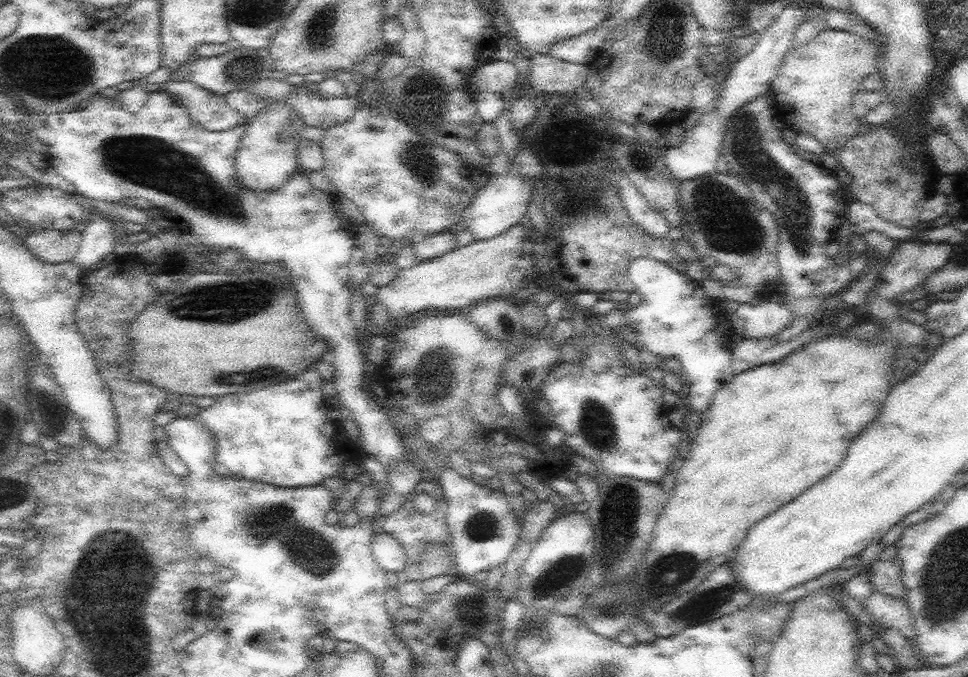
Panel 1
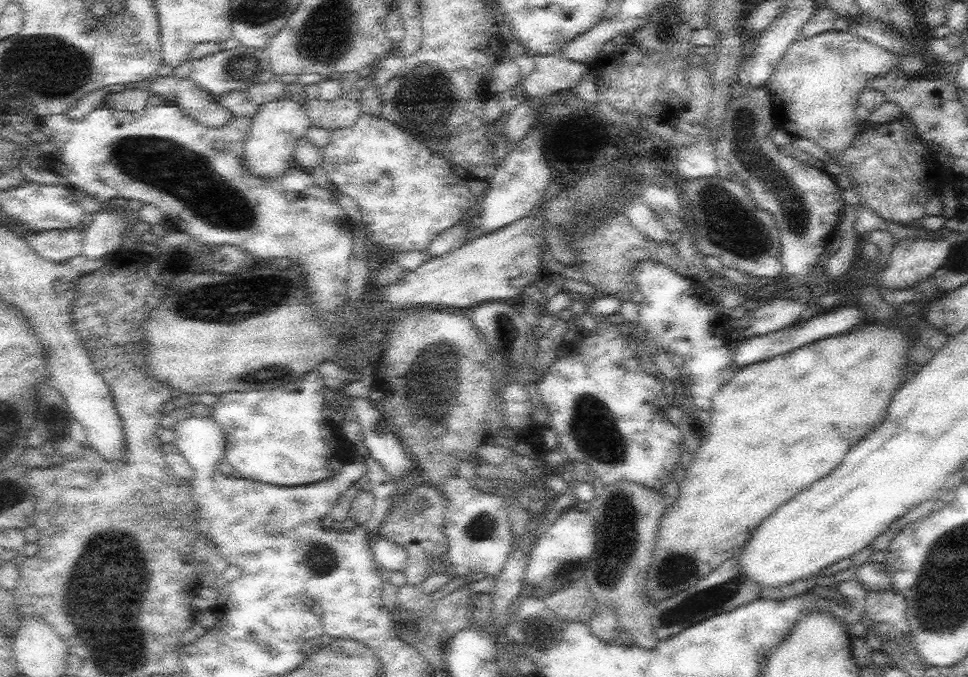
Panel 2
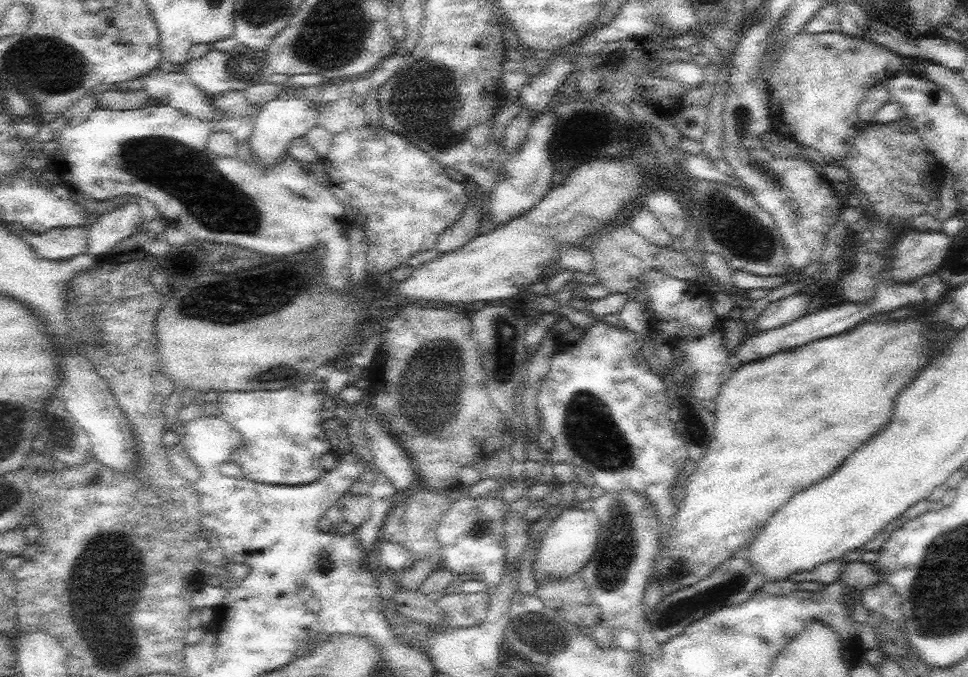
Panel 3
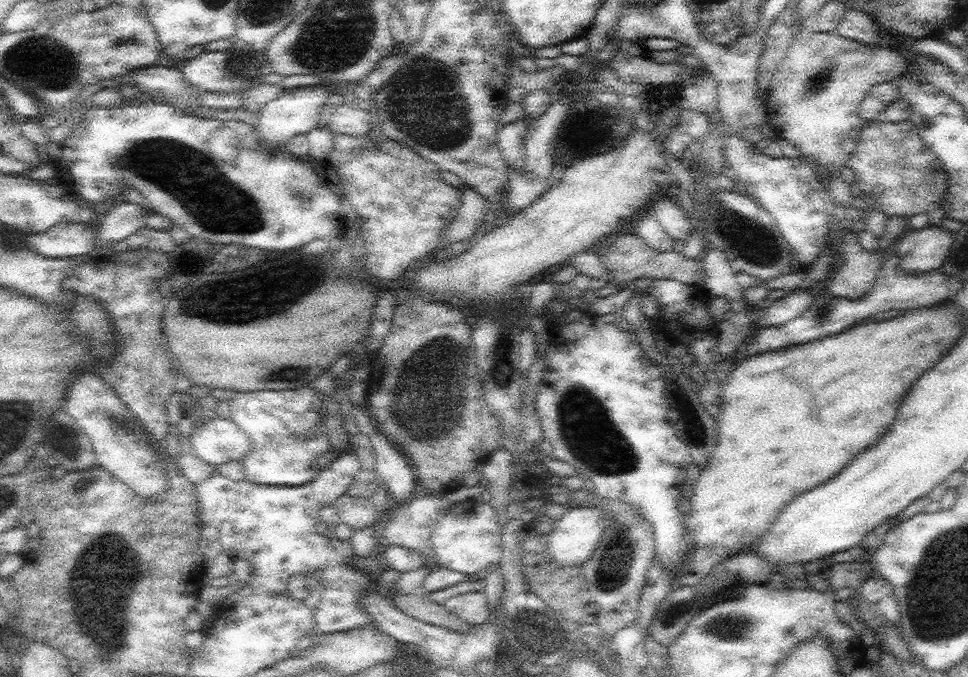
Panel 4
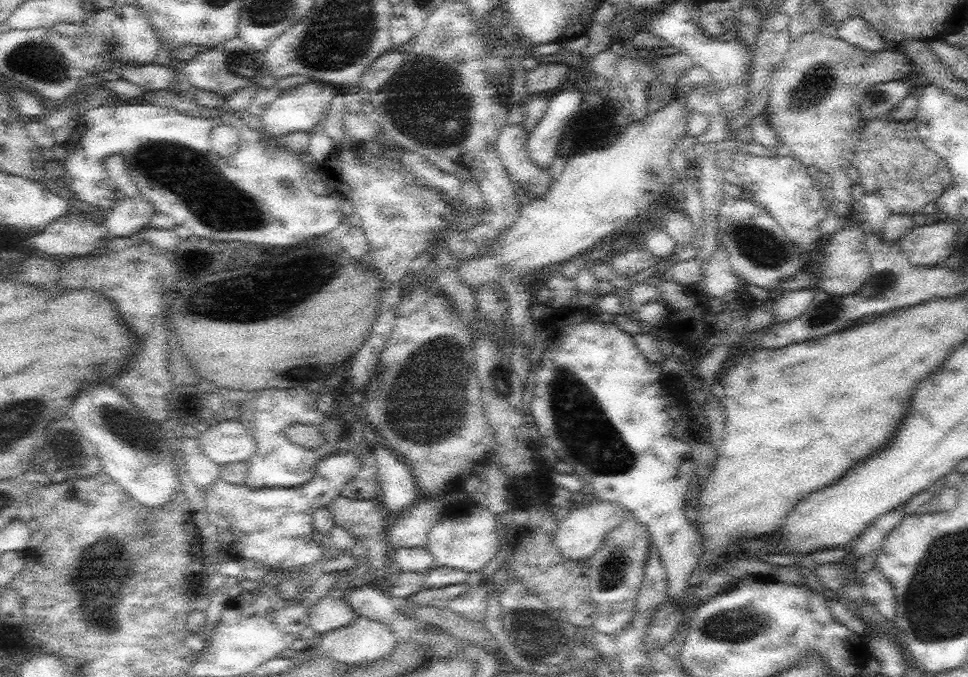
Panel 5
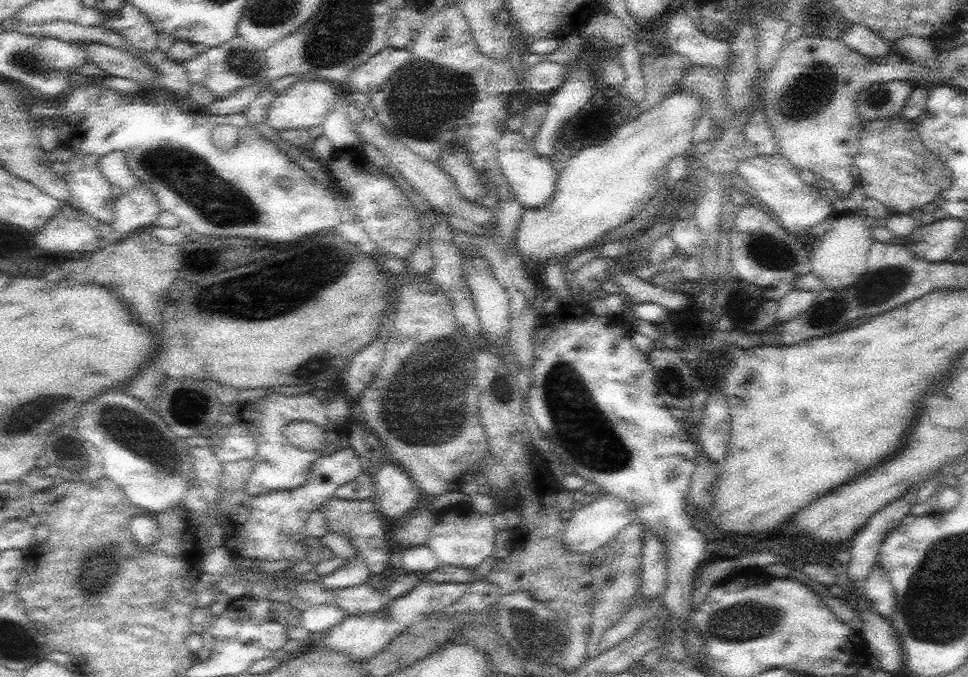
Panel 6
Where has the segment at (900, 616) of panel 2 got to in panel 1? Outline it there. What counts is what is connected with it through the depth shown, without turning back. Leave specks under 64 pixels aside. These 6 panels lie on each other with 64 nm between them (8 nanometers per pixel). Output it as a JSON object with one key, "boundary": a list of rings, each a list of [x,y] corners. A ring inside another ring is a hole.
{"boundary":[[[875,590],[869,598],[867,598],[867,604],[865,604],[869,616],[875,618],[875,622],[887,630],[897,630],[903,638],[911,640],[915,644],[917,640],[917,634],[915,634],[915,622],[911,618],[911,612],[909,612],[909,606],[903,598],[893,598],[885,592],[879,592]]]}

